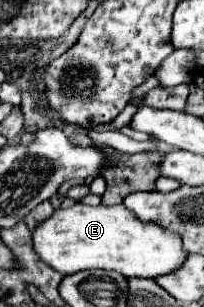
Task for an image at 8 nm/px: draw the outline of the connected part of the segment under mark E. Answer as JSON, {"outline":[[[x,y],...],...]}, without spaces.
{"outline":[[[77,203],[69,209],[57,209],[31,231],[31,239],[39,259],[63,275],[85,269],[113,269],[125,277],[159,277],[175,271],[185,259],[177,233],[141,223],[123,205],[91,207]]]}

